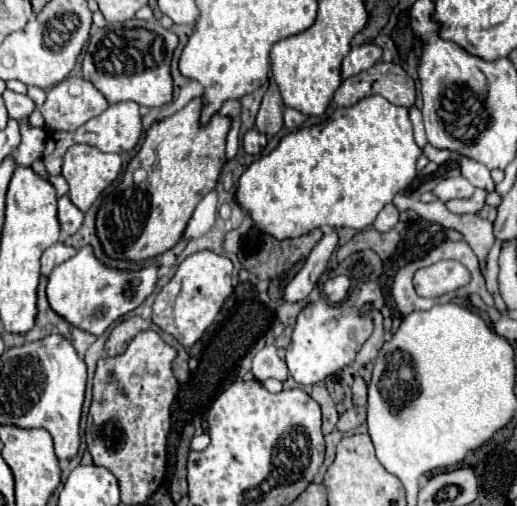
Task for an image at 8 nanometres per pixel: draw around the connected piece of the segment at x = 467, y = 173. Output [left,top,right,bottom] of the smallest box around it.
[459,159,495,193]

